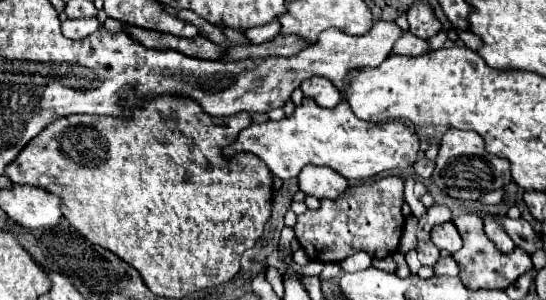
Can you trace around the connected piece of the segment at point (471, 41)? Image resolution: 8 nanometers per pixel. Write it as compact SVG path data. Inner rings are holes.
M456 31L456 33L458 33L458 37L466 43L466 47L470 47L472 51L476 51L478 47L482 47L480 37L478 37L478 35L474 35L472 31Z

